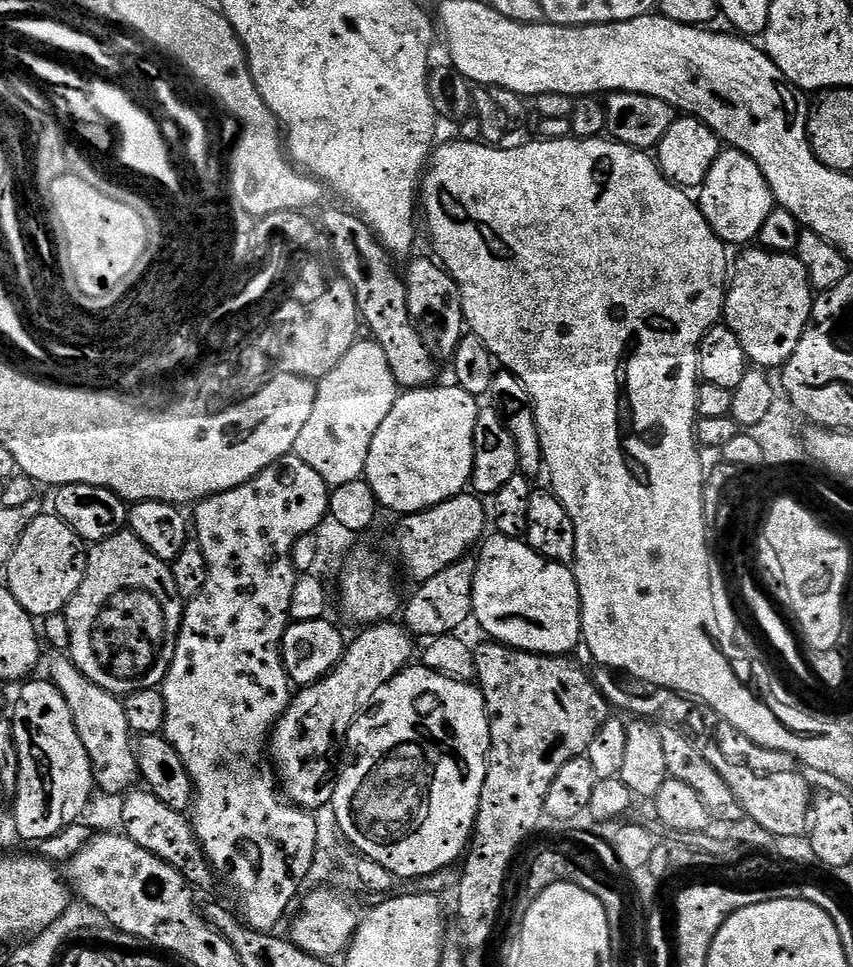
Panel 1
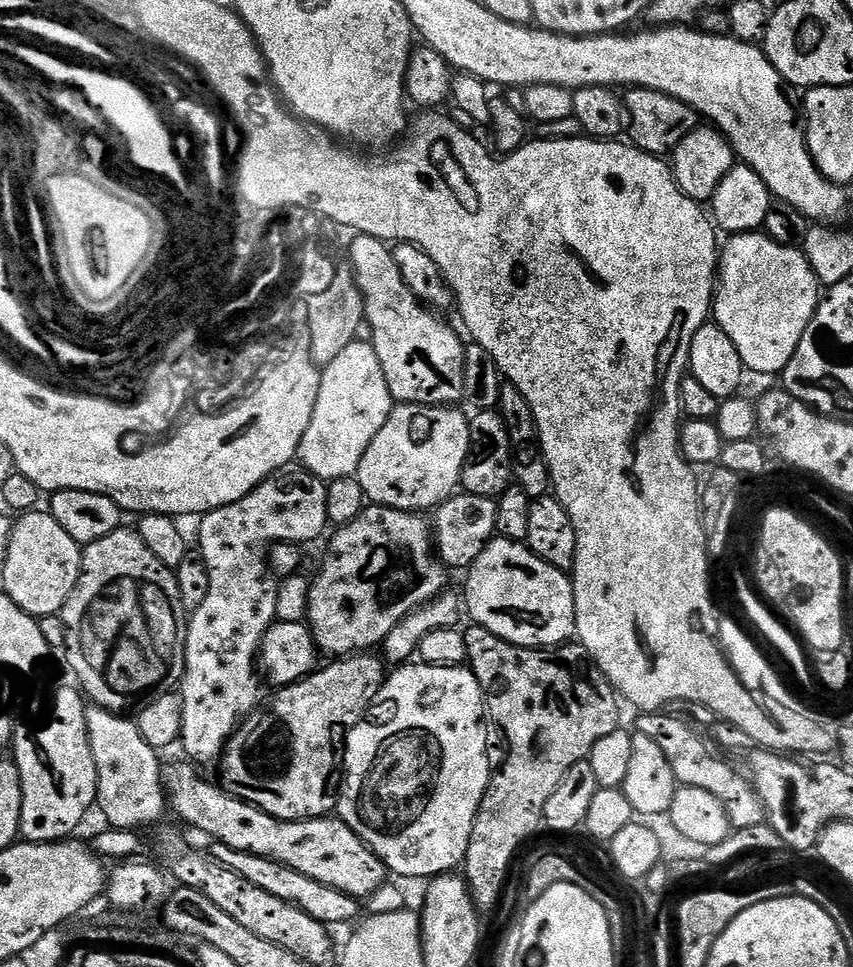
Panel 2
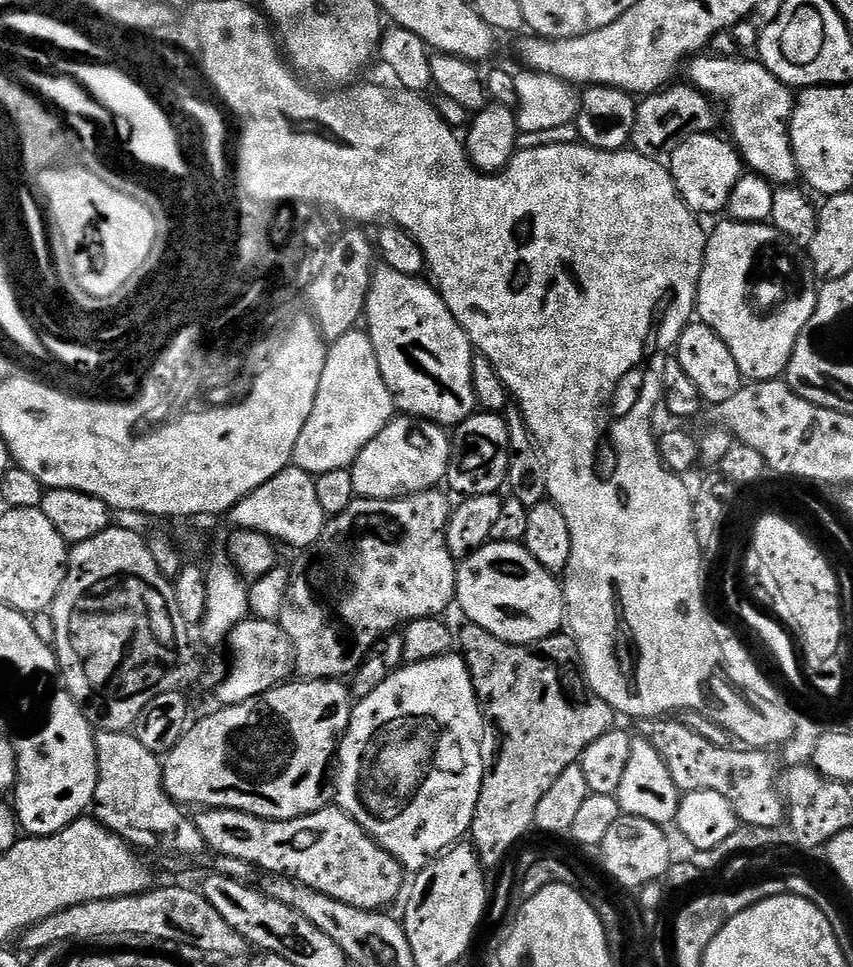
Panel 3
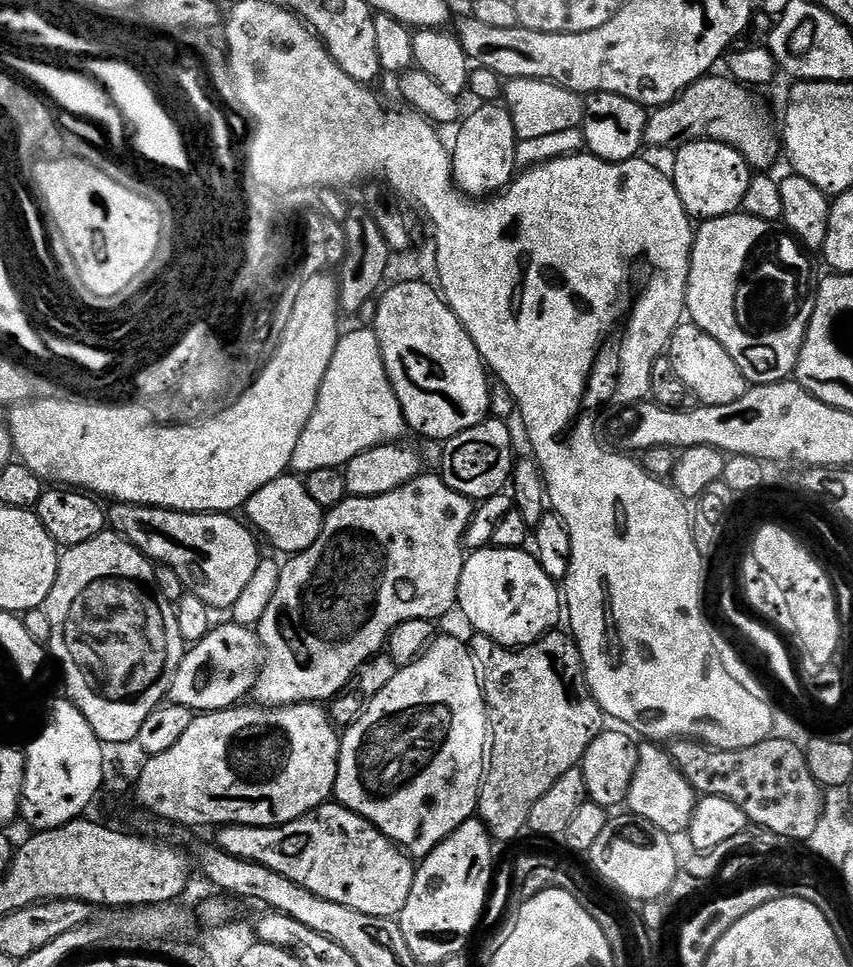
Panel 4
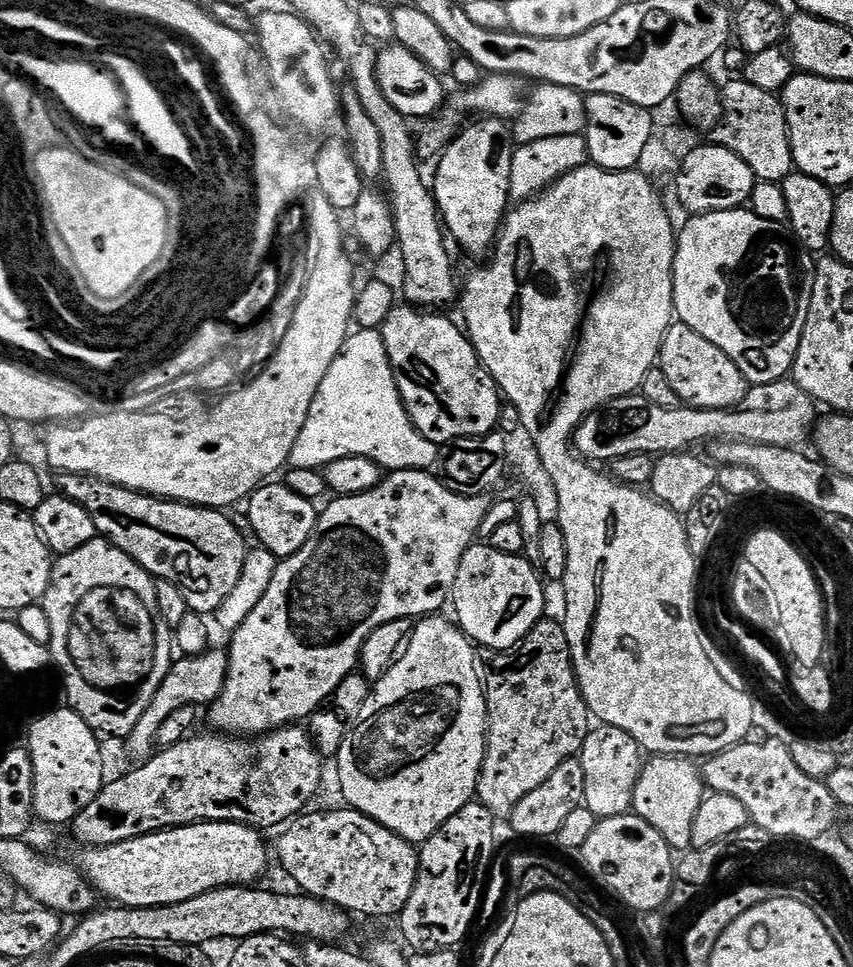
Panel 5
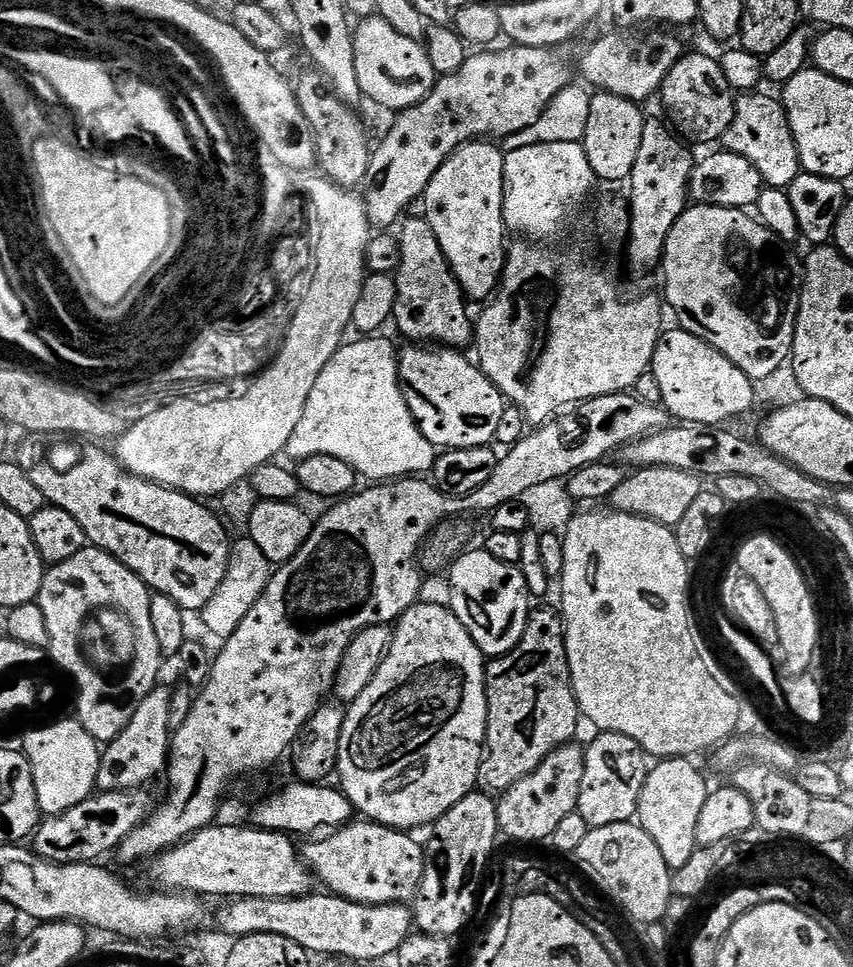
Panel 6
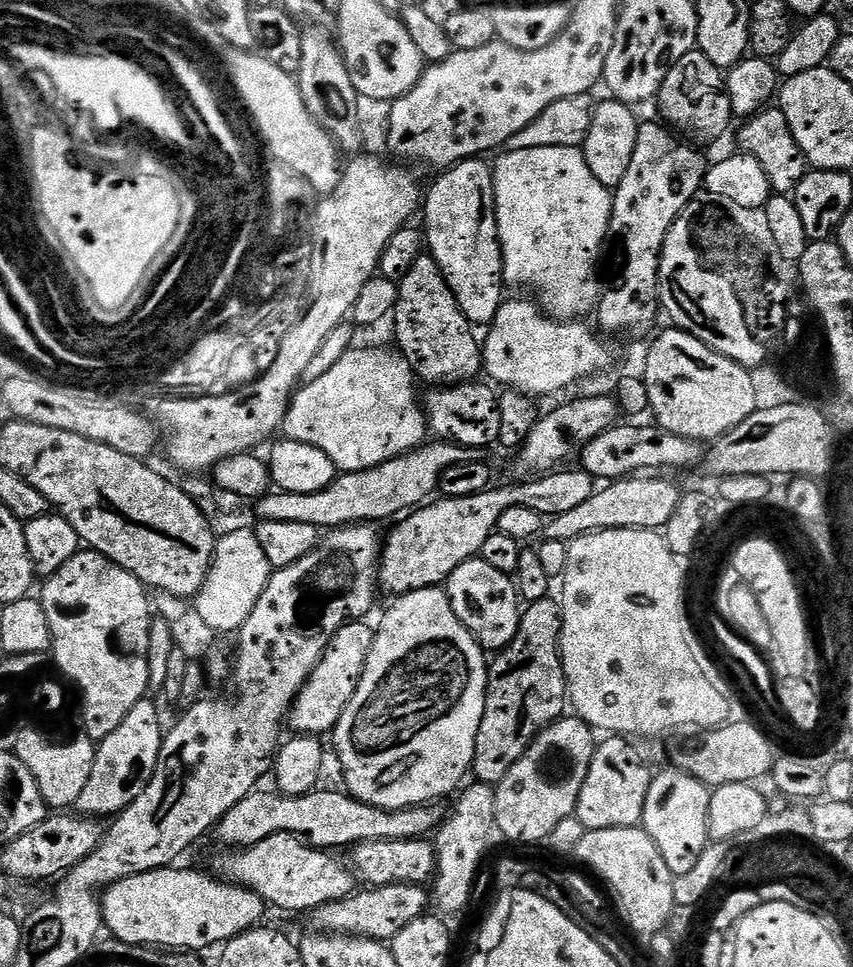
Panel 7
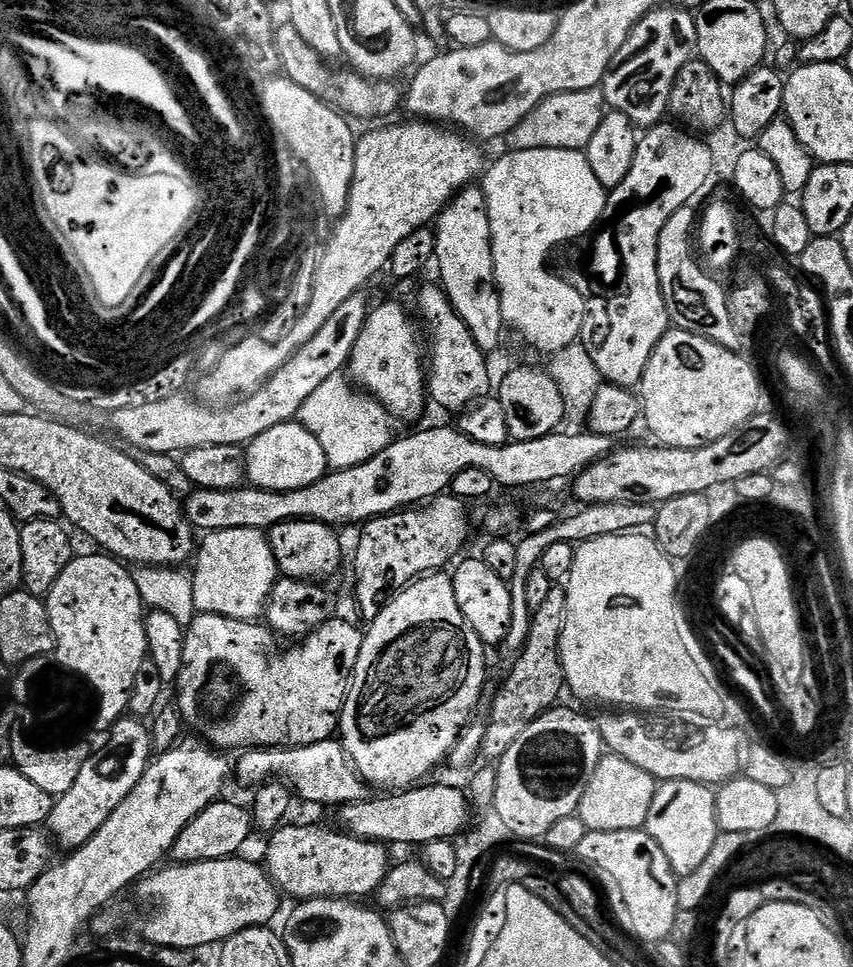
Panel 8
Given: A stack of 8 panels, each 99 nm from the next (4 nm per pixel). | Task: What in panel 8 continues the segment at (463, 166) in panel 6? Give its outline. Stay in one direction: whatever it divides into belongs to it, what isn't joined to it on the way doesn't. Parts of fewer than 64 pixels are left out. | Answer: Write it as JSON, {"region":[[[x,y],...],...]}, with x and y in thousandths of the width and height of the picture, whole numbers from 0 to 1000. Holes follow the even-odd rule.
{"region":[[[556,190],[544,194],[512,223],[509,239],[510,272],[516,283],[516,296],[533,323],[546,333],[560,360],[570,366],[578,366],[586,358],[591,334],[586,304],[578,283],[572,214],[566,195]]]}

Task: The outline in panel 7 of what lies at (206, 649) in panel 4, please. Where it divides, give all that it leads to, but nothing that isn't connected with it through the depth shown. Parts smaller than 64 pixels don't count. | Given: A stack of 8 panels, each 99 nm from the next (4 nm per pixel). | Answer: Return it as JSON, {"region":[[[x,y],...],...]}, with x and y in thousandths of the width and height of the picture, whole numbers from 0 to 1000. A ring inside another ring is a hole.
{"region":[[[174,722],[162,725],[157,734],[148,738],[143,751],[138,751],[134,759],[113,769],[113,783],[106,796],[106,805],[101,805],[101,814],[96,816],[96,821],[91,821],[87,832],[93,843],[104,846],[135,845],[147,836],[151,836],[157,825],[162,825],[162,821],[171,817],[176,805],[181,805],[192,757],[186,747],[178,745],[176,725]]]}

